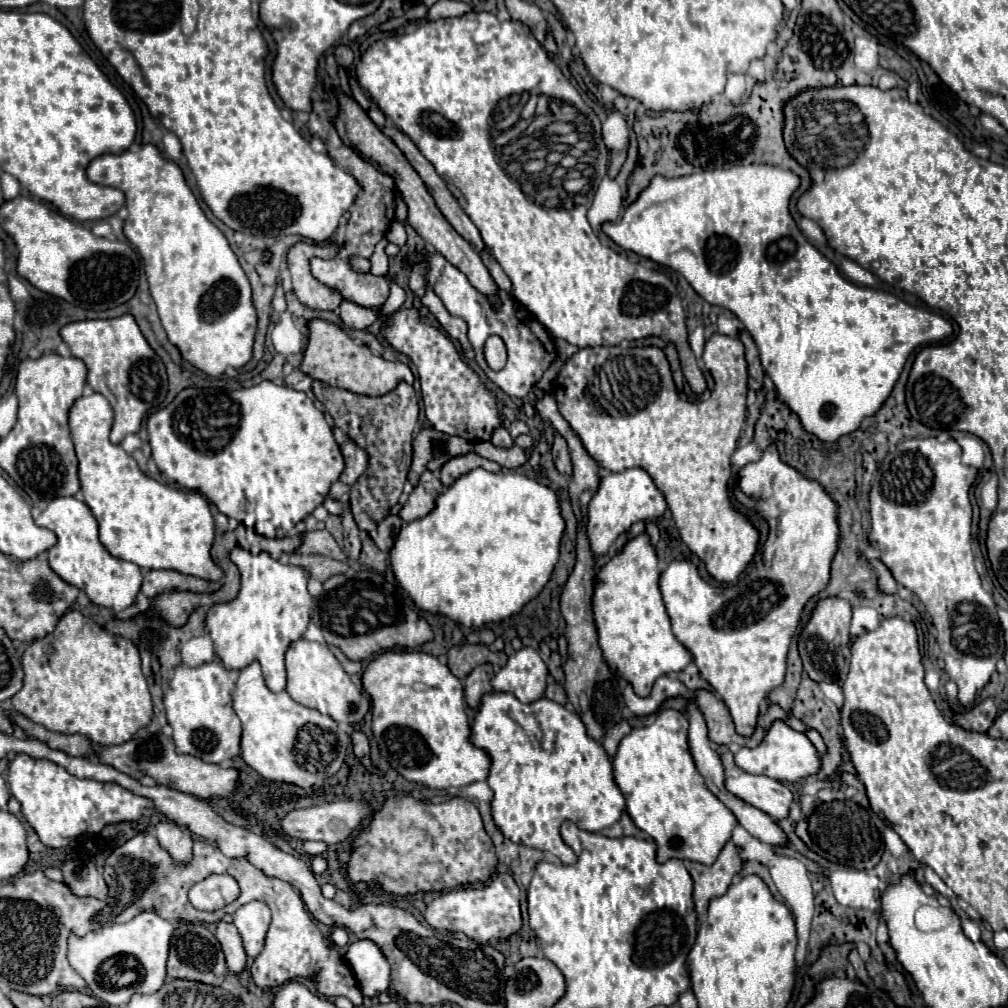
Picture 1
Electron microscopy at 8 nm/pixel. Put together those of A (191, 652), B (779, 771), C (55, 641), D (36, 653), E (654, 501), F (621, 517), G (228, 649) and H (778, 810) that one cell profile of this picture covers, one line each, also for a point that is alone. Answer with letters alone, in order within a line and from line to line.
A
B
C D
E F
G
H

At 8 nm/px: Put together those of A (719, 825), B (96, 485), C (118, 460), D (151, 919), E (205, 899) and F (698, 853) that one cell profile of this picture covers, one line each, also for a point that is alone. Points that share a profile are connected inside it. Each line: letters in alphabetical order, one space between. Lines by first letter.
A F
B C
D
E

